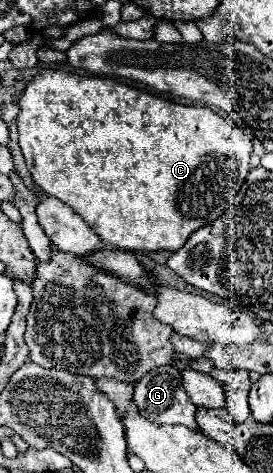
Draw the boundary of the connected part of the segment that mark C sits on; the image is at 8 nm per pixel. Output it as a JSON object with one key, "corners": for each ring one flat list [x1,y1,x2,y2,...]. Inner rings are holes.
{"corners":[[41,70,23,90,23,96,19,100,21,112,17,118,17,126,19,126,19,146,25,154,25,162,27,162,27,170,33,176,33,182,49,196,59,198,61,202,65,202,67,206,71,206,83,220,87,220,87,224,95,230,95,234,109,246,113,248,121,248,121,250,129,250,129,252,153,252,153,250,179,250,187,238,199,230,201,226,213,222,215,218,219,218,225,212,225,204,227,200,237,194,237,190,243,186,245,176,249,174,249,156,251,156,251,148,253,142,247,134,243,134,243,130,239,126,235,126,233,122,221,118,217,112,213,112,211,108,205,106,183,106,177,102,165,102,159,96,153,96,149,92,143,92,139,88,133,86,125,86,125,84,117,84,111,78,97,78,97,76,79,76,79,74,71,74,65,70]]}

